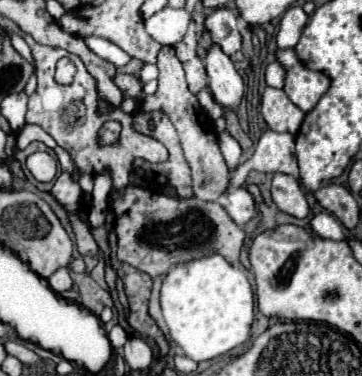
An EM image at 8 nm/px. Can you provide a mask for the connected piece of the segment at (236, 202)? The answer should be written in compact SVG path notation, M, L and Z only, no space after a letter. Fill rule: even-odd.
M244 187L230 191L228 203L226 203L226 213L238 225L244 225L246 221L250 221L256 215L256 205L252 201L252 195Z

